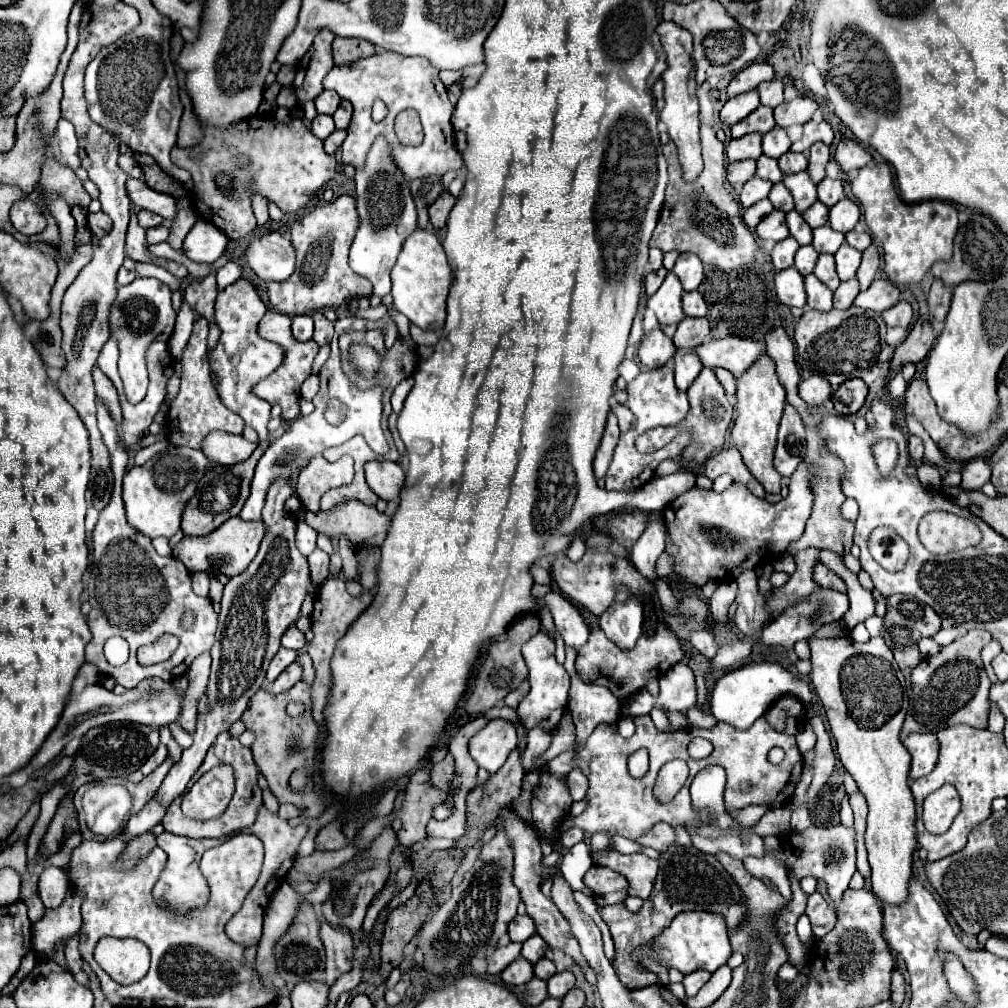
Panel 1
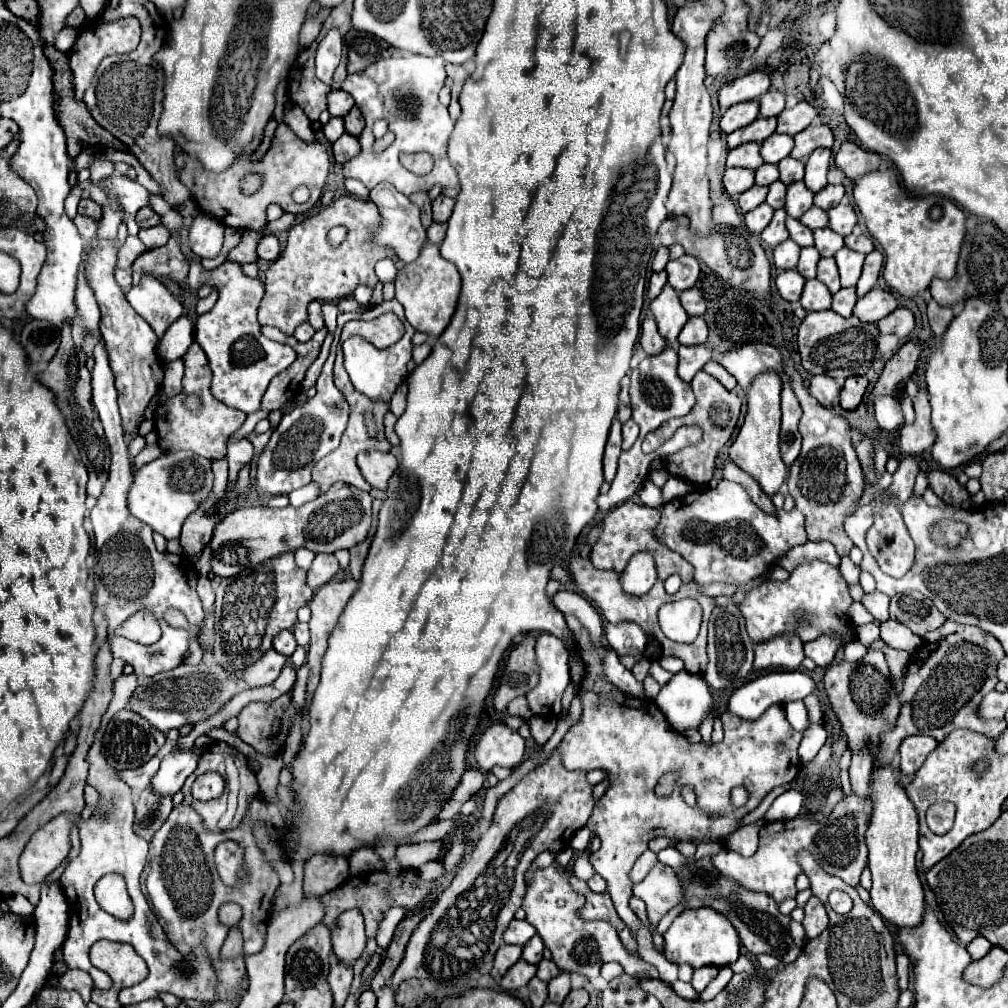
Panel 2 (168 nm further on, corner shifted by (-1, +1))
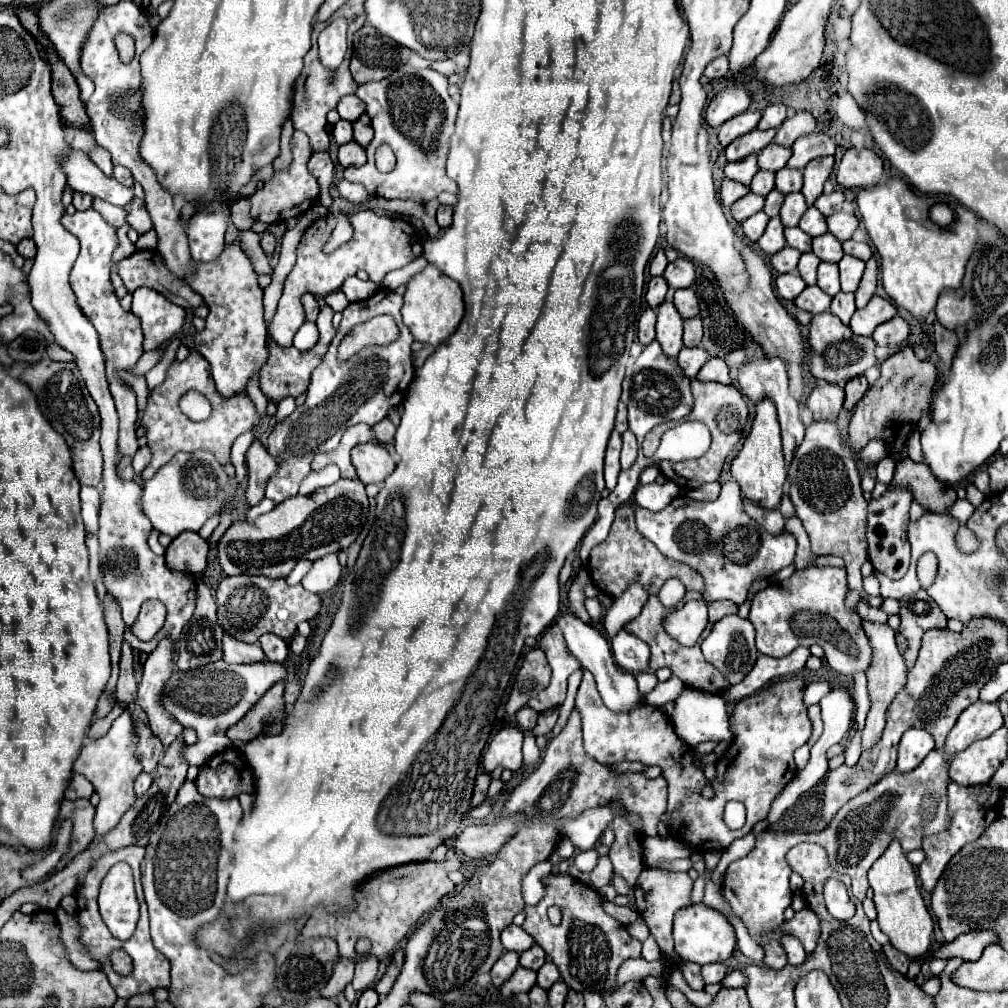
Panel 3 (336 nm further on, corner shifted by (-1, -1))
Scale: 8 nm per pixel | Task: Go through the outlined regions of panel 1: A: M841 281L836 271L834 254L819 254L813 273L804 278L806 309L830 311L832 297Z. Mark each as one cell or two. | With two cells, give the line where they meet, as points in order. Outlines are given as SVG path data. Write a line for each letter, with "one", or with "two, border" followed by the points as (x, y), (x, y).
A: two, border (813, 272), (823, 282), (834, 291)

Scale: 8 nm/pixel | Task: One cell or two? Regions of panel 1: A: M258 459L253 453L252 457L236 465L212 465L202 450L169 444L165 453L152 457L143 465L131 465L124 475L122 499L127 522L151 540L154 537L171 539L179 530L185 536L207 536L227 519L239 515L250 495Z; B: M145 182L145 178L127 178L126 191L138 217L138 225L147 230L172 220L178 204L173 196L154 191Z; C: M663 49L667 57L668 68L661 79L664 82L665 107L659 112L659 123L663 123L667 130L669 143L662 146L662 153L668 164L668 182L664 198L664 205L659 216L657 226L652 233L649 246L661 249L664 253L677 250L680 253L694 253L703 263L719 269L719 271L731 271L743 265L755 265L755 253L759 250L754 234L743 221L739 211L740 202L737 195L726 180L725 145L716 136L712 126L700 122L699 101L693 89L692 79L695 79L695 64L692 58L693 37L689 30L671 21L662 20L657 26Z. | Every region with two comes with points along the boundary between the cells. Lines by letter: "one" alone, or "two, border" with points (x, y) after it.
A: two, border (211, 464), (200, 479), (194, 494), (184, 506), (179, 524), (180, 529)
B: two, border (135, 211), (138, 209), (150, 210), (159, 214), (165, 220)
C: two, border (701, 123), (699, 140), (703, 168), (692, 181), (682, 177), (676, 150), (670, 141)

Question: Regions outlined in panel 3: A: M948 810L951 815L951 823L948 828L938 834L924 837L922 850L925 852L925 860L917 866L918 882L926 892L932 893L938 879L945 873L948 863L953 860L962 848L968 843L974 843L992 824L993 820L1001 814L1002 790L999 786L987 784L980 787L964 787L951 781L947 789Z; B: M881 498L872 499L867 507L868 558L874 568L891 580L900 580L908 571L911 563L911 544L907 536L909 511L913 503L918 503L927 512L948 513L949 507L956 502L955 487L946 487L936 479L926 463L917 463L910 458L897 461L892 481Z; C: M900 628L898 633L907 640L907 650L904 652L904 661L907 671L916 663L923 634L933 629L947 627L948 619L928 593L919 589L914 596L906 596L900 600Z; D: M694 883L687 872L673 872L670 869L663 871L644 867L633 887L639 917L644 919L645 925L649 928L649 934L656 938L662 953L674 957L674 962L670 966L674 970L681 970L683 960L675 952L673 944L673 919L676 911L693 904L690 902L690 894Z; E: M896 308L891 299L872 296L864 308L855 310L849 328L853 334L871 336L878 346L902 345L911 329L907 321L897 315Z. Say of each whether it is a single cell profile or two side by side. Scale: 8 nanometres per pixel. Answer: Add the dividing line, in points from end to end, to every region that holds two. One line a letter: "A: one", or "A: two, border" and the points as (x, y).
A: one
B: two, border (889, 489), (904, 488), (910, 493), (913, 502)
C: one
D: one
E: two, border (897, 315), (880, 323), (873, 330), (871, 336)

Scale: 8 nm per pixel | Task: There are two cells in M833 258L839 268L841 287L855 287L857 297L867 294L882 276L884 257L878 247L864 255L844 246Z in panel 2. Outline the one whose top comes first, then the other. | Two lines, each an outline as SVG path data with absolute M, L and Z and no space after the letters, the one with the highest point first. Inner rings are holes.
M844 246L833 258L839 268L841 287L856 287L863 270L865 255Z
M875 248L870 254L865 255L863 270L856 284L857 297L864 296L872 287L877 285L879 277L882 276L883 253L880 248Z

